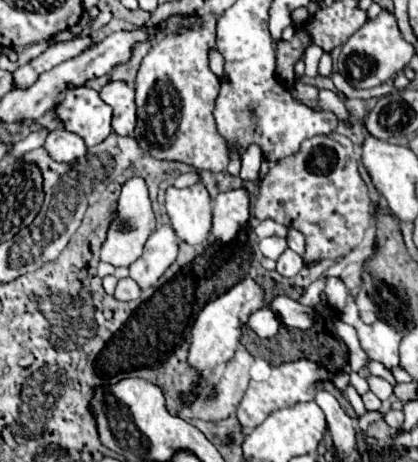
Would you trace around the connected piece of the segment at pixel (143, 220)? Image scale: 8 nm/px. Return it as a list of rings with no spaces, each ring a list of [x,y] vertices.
[[[132,177],[122,187],[122,193],[118,199],[118,217],[110,225],[110,233],[102,245],[100,259],[114,265],[114,267],[128,267],[130,263],[134,263],[142,255],[142,247],[146,243],[146,237],[150,237],[150,233],[154,229],[156,229],[156,221],[154,221],[154,213],[150,207],[146,183],[140,177]]]

